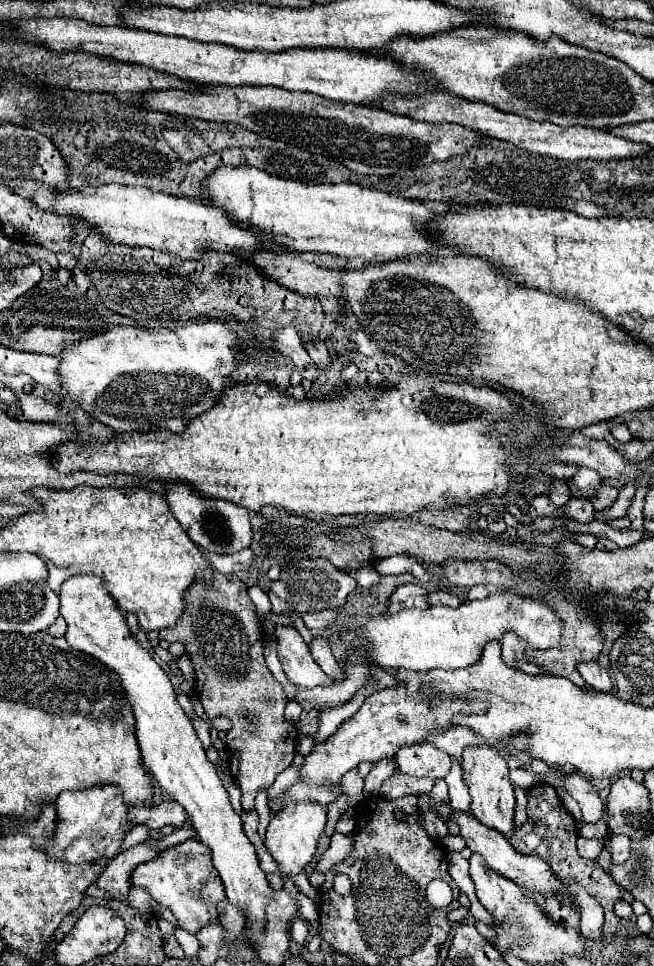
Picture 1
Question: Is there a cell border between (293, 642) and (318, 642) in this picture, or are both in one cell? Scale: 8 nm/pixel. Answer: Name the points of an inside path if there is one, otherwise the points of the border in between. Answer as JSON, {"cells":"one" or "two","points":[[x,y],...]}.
{"cells":"two","points":[[309,646],[311,655],[313,656],[313,659],[317,662],[317,665],[319,665],[319,667],[321,667],[321,669],[332,680]]}

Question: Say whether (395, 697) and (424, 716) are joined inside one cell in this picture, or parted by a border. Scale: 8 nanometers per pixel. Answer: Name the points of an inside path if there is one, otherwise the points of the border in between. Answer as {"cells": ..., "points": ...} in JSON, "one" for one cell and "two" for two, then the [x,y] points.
{"cells":"one","points":[[402,702],[421,718]]}

